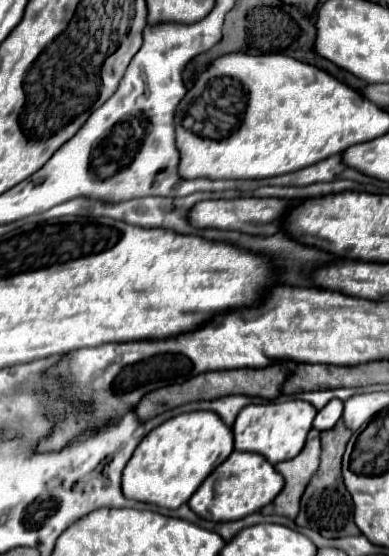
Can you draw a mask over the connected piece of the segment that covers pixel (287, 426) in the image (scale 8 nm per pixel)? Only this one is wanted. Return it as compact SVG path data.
M284 401L284 403L262 403L248 405L236 417L232 427L234 431L234 449L236 451L252 451L266 457L272 465L280 461L288 461L296 457L306 441L306 435L312 427L312 419L316 417L316 409L308 401Z

